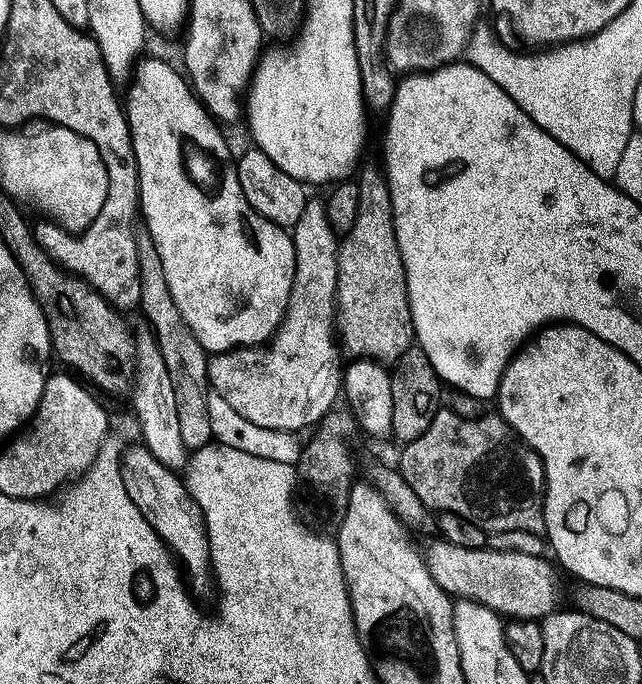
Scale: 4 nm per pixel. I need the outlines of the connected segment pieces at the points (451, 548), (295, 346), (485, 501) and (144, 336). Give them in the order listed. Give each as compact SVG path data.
M443 538L432 539L436 540L430 541L428 552L423 553L424 563L430 578L434 578L434 582L438 582L440 589L449 597L472 600L488 607L501 618L513 620L539 622L557 611L556 595L560 588L556 585L557 569L551 559L487 546L467 548Z
M309 198L302 210L302 218L298 218L298 222L290 229L290 235L294 242L296 269L288 312L280 329L263 346L215 353L208 361L208 383L211 391L226 398L234 410L255 425L296 434L300 432L299 428L311 429L319 424L324 415L332 411L342 392L342 352L338 347L338 333L334 327L340 240L330 226L324 200L320 198Z
M448 406L441 407L440 411L434 414L430 426L426 426L424 433L418 438L414 438L414 442L403 445L399 451L398 471L402 474L402 478L406 478L406 486L410 486L410 490L414 490L414 494L418 494L418 498L422 500L424 505L431 508L433 513L449 512L456 514L458 517L466 519L467 522L473 523L474 526L480 527L487 534L505 532L506 530L526 530L537 534L544 532L544 467L540 461L540 456L516 435L516 431L499 414L480 416L477 420L467 420L466 417L451 412Z
M148 330L136 336L136 378L131 396L132 408L140 423L140 436L144 439L141 440L143 447L148 448L150 454L162 462L162 466L180 470L190 457L190 451L183 444L178 430L177 403L174 402L173 383L170 382L169 371L163 362L162 350L159 349L155 335Z

